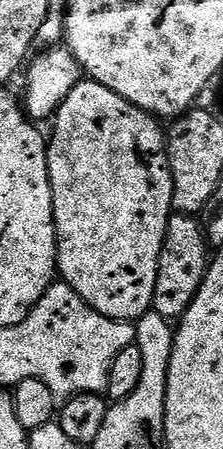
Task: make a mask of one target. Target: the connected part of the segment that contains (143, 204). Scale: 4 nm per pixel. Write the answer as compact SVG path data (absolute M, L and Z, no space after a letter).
M83 78L58 107L52 120L54 133L49 133L48 136L46 157L48 158L50 185L54 195L54 233L58 236L58 272L64 283L72 286L72 290L76 290L76 294L80 294L80 298L84 302L88 302L88 306L92 306L100 314L113 320L136 322L145 312L151 311L154 303L160 250L174 206L174 176L170 172L170 161L166 158L164 128L157 123L161 124L151 113L135 108L127 100L120 98L120 94L108 90L108 86L100 86L92 79Z

